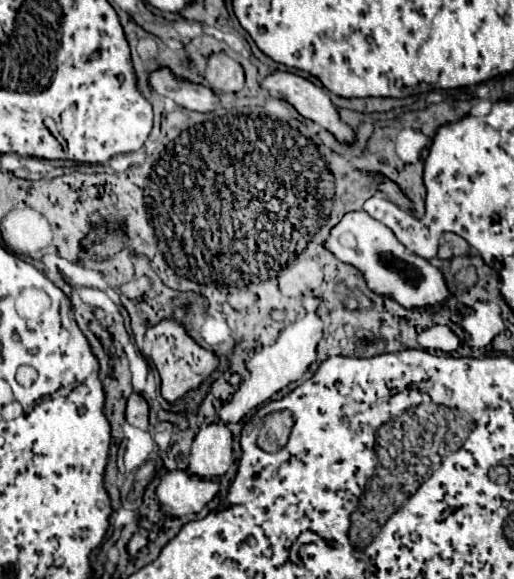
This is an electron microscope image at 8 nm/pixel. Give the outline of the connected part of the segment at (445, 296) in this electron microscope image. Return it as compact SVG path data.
M367 211L345 213L343 219L331 229L325 241L325 249L331 251L339 261L353 265L363 275L367 287L373 293L389 297L405 309L439 309L453 297L443 271L431 265L427 259L409 253L405 245L399 243L399 239L393 235L393 231L373 219Z

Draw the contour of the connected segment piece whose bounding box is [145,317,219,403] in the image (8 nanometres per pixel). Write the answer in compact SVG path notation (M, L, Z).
M165 317L153 327L147 329L145 339L151 339L151 361L155 363L161 377L161 395L167 403L177 403L189 391L197 389L203 381L211 377L213 371L219 369L217 353L201 347L191 335L189 327L183 325L177 317Z

